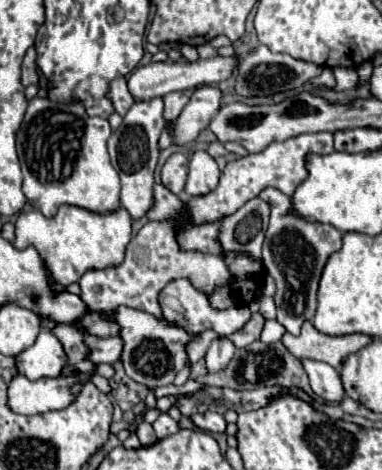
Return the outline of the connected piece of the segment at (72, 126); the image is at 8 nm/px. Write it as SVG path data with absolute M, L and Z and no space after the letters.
M31 99L25 119L17 131L17 155L23 171L23 195L29 205L45 217L53 217L59 205L77 205L95 213L111 213L119 207L119 175L113 169L107 153L107 139L111 137L109 121L103 117L89 117L83 105L63 105L49 99Z

